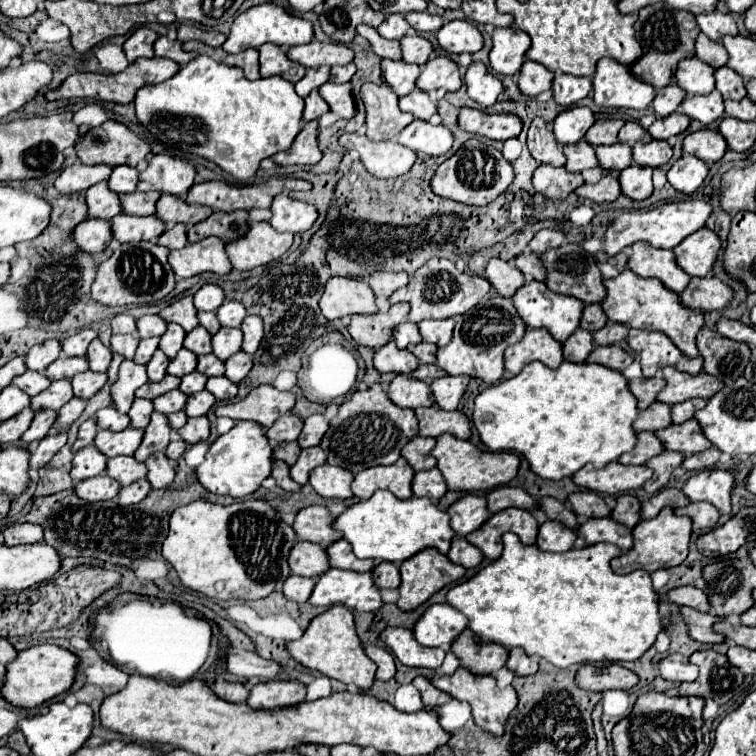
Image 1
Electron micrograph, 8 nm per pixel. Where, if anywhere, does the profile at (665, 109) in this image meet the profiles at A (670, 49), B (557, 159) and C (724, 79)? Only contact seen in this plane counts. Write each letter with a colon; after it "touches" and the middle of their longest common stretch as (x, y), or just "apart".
A: touches (664, 86)
B: apart
C: apart

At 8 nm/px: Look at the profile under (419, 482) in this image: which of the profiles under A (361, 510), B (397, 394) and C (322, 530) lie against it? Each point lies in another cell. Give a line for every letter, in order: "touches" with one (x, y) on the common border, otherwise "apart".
A: touches (426, 497)
B: apart
C: apart

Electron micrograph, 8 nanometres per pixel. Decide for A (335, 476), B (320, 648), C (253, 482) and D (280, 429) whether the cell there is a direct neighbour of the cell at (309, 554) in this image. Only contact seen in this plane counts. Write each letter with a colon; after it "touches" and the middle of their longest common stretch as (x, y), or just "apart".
A: apart
B: apart
C: apart
D: apart

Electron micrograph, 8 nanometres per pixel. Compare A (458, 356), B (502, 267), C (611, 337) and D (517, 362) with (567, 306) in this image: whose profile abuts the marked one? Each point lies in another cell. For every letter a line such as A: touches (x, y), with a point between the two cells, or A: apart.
A: touches (519, 313)
B: touches (518, 288)
C: apart
D: touches (548, 331)

